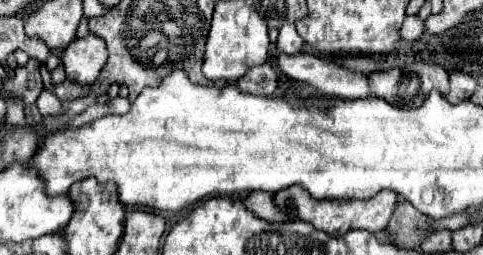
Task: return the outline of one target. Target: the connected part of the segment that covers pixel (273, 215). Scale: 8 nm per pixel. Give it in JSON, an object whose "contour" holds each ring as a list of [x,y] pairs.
{"contour":[[[253,192],[249,194],[243,204],[255,212],[255,216],[259,216],[261,220],[267,220],[267,222],[285,222],[287,216],[275,206],[275,200],[273,200],[273,194],[269,192]]]}

